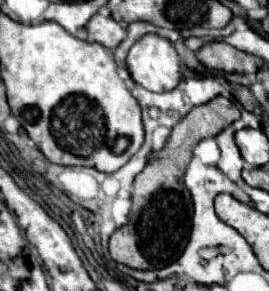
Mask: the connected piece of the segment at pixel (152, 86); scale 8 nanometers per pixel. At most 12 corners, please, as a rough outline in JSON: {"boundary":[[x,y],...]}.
{"boundary":[[143,35],[127,55],[135,83],[171,91],[181,81],[173,43]]}

